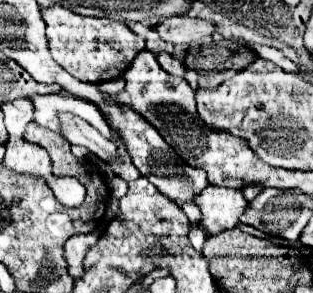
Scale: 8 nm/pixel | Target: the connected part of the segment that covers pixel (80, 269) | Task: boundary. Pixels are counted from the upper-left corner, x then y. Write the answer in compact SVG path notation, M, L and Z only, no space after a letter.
M93 231L93 233L87 233L87 235L75 235L65 243L65 259L69 263L69 271L71 271L73 277L83 277L83 273L85 273L85 265L83 265L85 253L97 241L99 241L99 235Z

